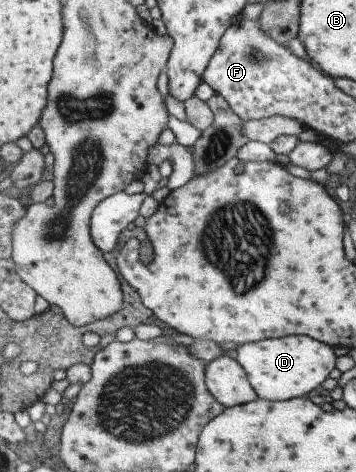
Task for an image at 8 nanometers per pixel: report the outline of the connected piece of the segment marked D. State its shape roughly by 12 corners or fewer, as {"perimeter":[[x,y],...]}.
{"perimeter":[[316,338],[240,345],[261,399],[306,397],[337,364]]}

